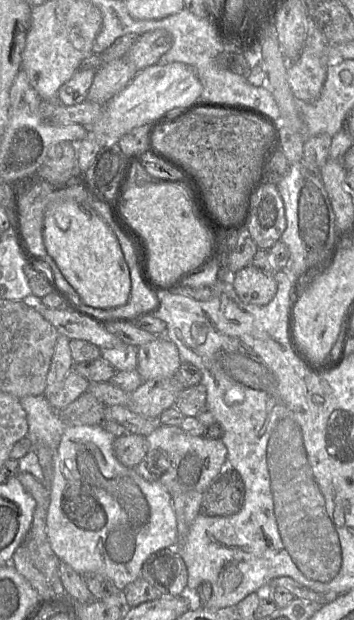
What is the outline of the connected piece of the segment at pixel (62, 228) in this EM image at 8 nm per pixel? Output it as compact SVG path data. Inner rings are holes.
M76 201L51 203L45 213L43 239L48 255L86 305L107 309L127 303L131 292L128 264L117 237L94 210Z

